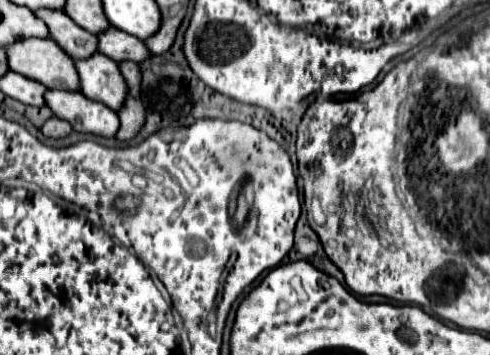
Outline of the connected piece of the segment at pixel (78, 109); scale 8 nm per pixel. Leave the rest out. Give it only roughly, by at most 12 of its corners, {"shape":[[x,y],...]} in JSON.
{"shape":[[47,89],[45,103],[79,133],[113,137],[115,111],[79,91]]}

